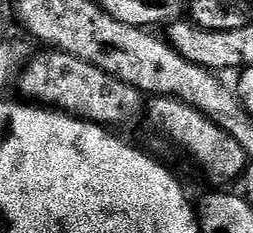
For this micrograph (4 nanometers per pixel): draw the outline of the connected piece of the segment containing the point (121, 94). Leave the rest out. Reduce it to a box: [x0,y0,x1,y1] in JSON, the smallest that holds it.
[21,52,144,126]

